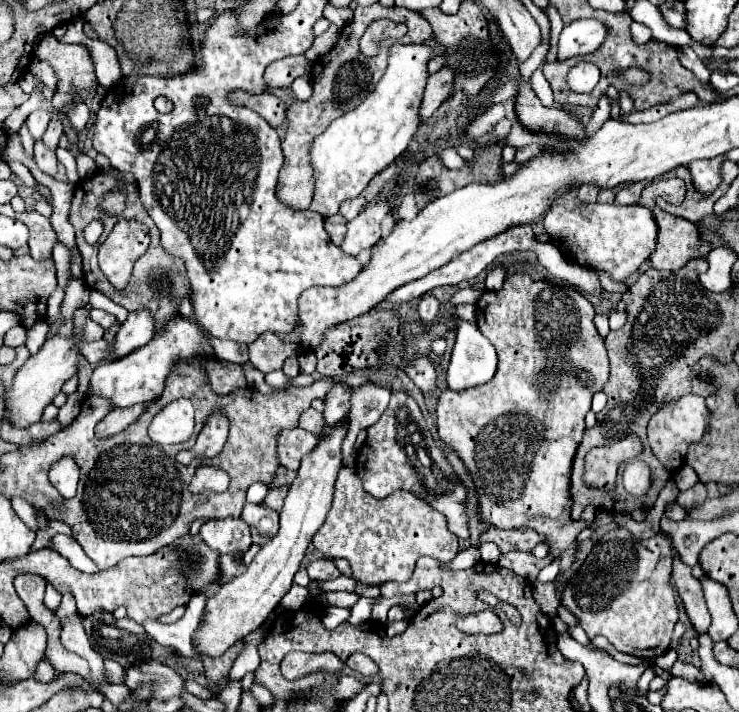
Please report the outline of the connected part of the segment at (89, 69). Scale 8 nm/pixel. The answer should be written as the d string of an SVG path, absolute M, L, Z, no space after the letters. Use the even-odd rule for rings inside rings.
M43 34L35 46L37 48L33 48L33 54L41 60L47 60L59 78L53 106L69 106L79 90L99 92L101 96L105 94L105 88L97 84L95 68L87 48L79 44L61 44L53 34Z

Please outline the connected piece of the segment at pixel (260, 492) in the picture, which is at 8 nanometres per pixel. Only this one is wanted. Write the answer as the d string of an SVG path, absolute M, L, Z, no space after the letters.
M257 482L257 484L251 484L249 486L249 490L247 490L247 502L253 502L253 504L261 504L263 500L265 500L265 496L267 496L267 486L265 484L261 484L261 482Z

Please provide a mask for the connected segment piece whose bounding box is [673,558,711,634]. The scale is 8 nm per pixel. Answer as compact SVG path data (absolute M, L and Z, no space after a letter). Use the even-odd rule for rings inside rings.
M673 558L673 582L677 586L677 592L685 604L687 616L693 622L695 630L699 634L705 634L711 624L711 616L709 616L705 600L703 600L701 584L699 584L699 580L695 580L691 576L691 568L683 562L679 562L679 558Z

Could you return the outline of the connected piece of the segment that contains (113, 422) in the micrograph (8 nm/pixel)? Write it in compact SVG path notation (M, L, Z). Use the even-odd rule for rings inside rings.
M137 404L131 408L123 408L123 410L113 410L109 412L97 426L95 426L95 434L97 438L109 438L113 434L119 434L121 430L125 430L125 426L129 426L133 420L139 418L139 414L147 408L147 404Z

